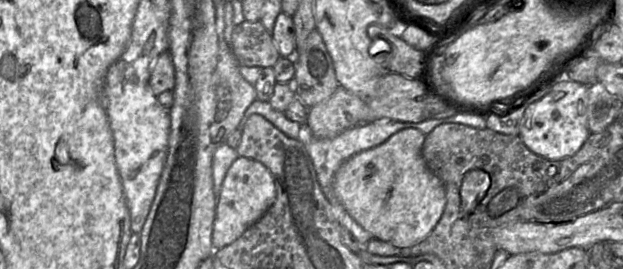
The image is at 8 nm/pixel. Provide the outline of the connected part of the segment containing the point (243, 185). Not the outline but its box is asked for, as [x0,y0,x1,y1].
[212,157,276,251]

